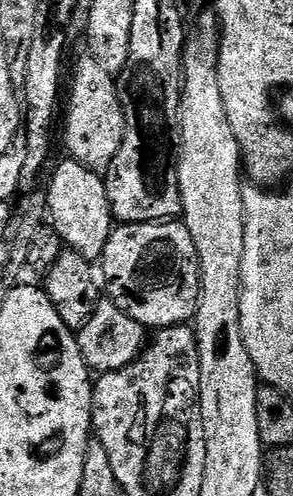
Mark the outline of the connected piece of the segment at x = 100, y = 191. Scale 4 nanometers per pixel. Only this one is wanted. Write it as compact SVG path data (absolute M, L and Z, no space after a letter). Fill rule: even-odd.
M64 159L55 169L55 174L51 177L51 182L45 185L48 193L48 214L50 228L55 228L55 233L64 242L66 248L73 250L74 253L80 253L86 261L92 263L98 262L105 245L109 242L113 230L113 218L110 211L109 198L106 194L106 183L104 178L98 172L89 167L85 167L80 161Z

